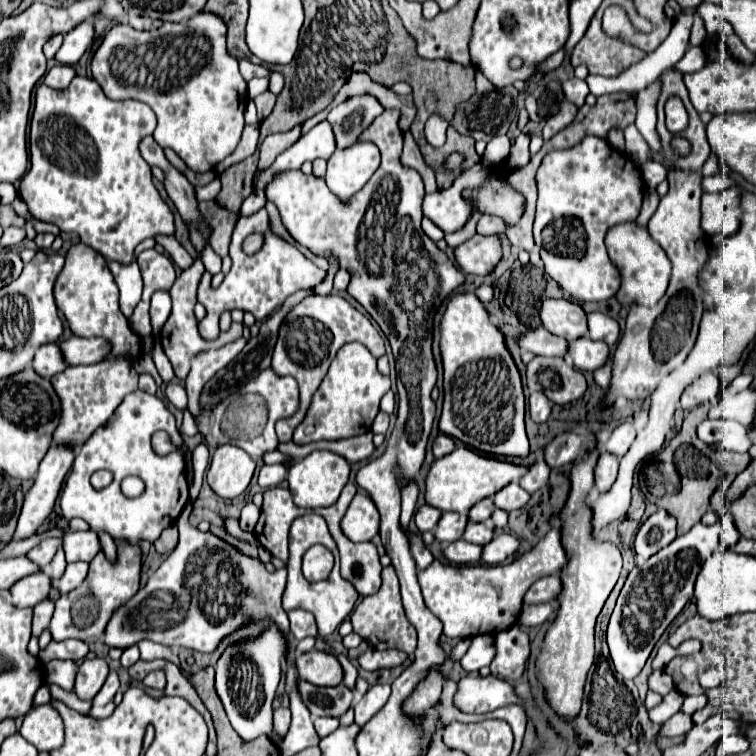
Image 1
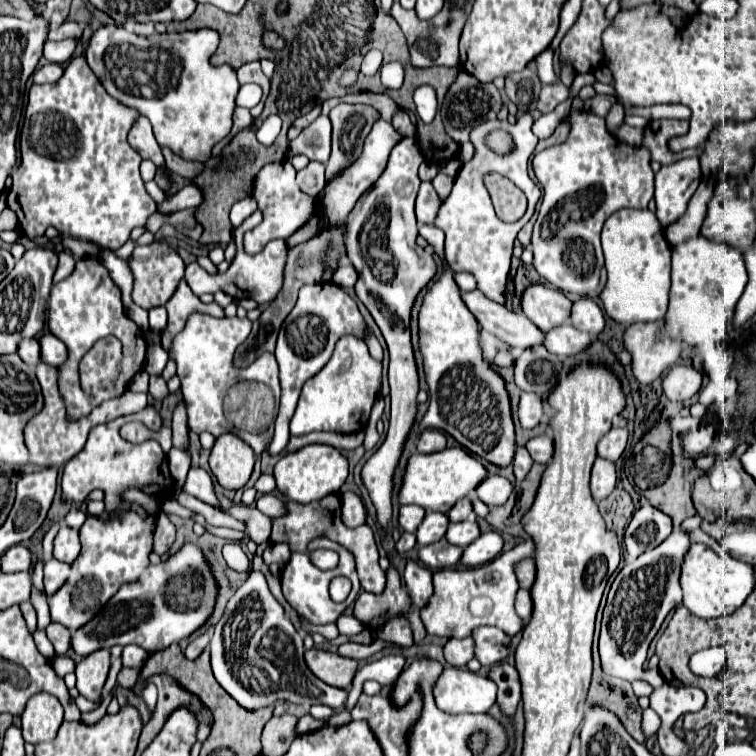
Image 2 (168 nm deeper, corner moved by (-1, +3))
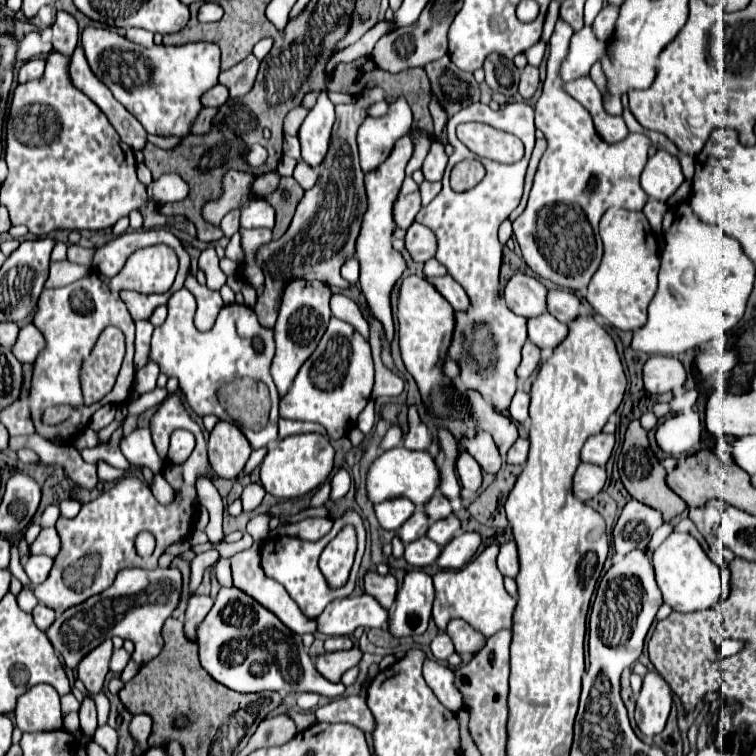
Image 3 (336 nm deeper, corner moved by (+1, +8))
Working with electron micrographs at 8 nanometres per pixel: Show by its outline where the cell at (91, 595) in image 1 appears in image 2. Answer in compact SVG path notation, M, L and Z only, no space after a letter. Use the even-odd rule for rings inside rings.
M121 511L121 515L103 519L87 517L81 527L81 555L73 561L73 571L65 585L49 597L51 621L61 623L69 631L77 631L87 625L99 609L119 591L125 583L135 583L149 567L149 553L153 547L153 517L141 517L135 511Z

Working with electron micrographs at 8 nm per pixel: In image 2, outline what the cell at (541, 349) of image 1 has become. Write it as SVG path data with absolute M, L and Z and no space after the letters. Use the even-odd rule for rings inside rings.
M481 291L463 293L463 299L469 311L473 311L481 329L493 333L499 341L503 341L511 349L523 351L545 343L545 333L541 333L541 329L535 323L529 323L525 315L513 313L505 305L485 299Z

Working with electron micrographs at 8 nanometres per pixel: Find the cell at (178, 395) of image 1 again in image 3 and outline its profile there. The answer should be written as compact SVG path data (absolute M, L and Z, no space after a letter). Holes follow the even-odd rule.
M175 430L171 434L171 446L169 446L169 460L171 462L185 462L189 454L195 448L195 436L187 430Z

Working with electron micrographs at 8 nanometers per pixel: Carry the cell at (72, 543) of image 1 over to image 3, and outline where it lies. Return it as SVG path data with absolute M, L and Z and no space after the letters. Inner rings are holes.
M43 528L29 550L31 554L45 554L55 558L55 552L59 552L59 536L55 534L55 528Z

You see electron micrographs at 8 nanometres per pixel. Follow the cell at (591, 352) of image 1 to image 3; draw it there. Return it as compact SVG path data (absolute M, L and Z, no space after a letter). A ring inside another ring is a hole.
M543 312L535 318L527 318L527 332L529 340L539 348L555 348L567 336L567 326Z

